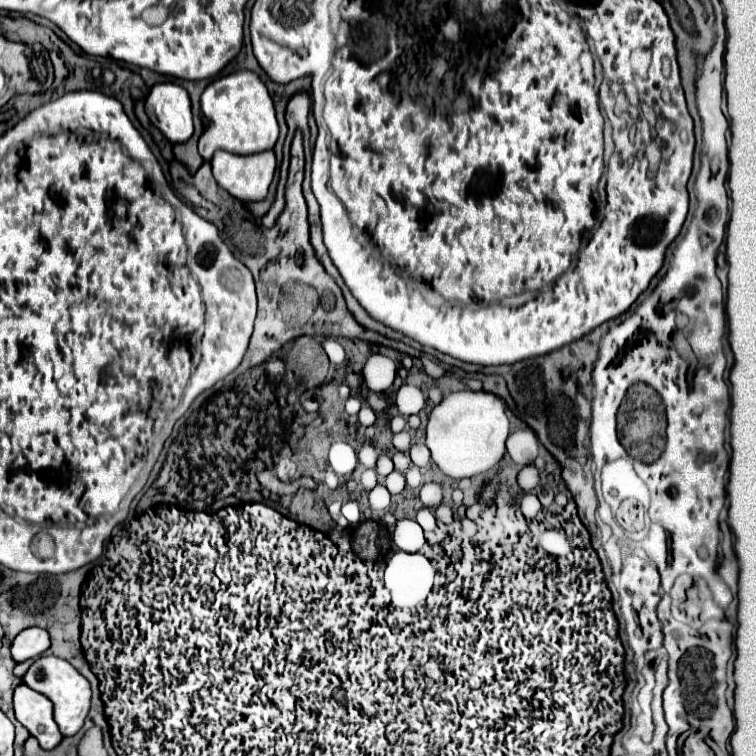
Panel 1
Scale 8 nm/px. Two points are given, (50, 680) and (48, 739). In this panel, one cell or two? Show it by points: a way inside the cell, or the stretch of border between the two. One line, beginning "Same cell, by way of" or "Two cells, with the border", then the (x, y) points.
Two cells, with the border (23, 683), (51, 700), (55, 722), (64, 737)

